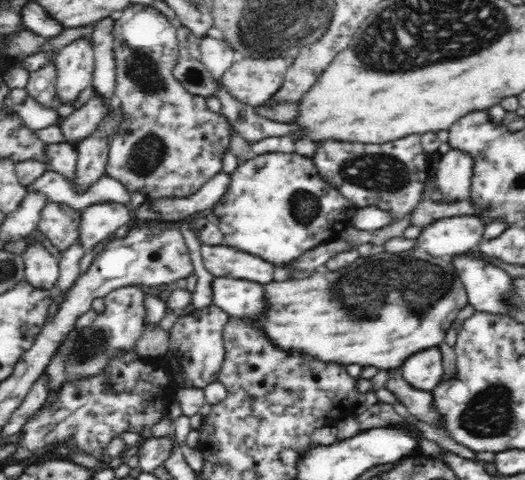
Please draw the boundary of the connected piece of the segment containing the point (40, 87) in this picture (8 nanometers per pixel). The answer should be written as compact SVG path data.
M48 64L38 71L29 73L29 80L25 86L28 95L40 102L46 108L57 108L56 96L57 73L55 64Z

